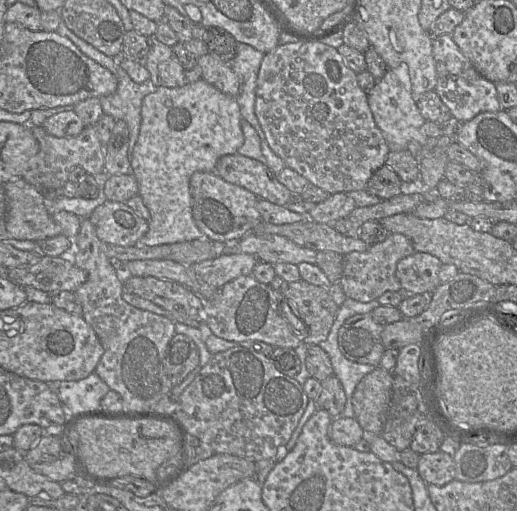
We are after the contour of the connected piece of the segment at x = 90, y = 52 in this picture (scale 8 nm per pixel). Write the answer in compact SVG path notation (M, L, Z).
M61 17L56 32L61 36L68 38L76 47L78 47L78 49L82 53L97 62L99 65L107 68L116 77L118 83L116 91L111 95L101 96L99 97L99 99L104 114L112 116L115 120L123 120L126 122L129 129L128 158L130 160L132 157L133 149L139 136L141 126L141 107L143 99L149 93L152 93L156 90L155 86L150 80L140 84L134 82L130 78L130 76L125 72L125 70L122 69L122 67L118 64L118 61L116 59L105 55L89 43L81 39L80 37L76 36L71 30L67 28L65 23L62 21Z

